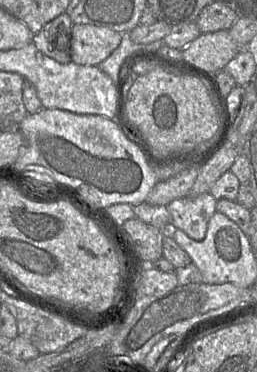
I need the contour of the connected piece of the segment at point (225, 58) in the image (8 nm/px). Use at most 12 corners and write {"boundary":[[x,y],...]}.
{"boundary":[[229,30],[201,33],[184,65],[212,74],[240,50]]}

